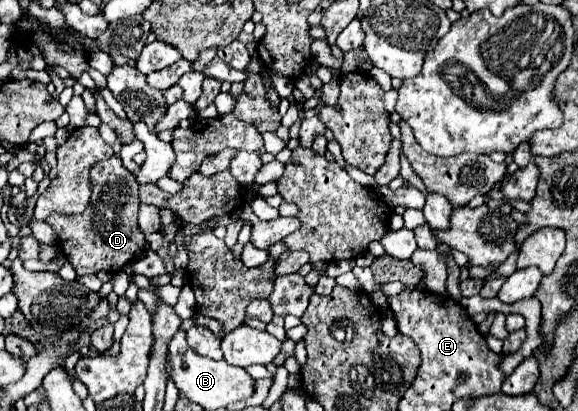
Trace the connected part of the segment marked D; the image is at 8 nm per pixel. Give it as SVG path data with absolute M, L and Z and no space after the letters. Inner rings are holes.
M118 156L96 162L90 168L92 178L92 198L90 206L82 214L50 214L46 222L58 234L58 246L64 256L74 264L78 278L88 274L98 274L100 270L118 274L126 264L136 262L144 250L146 240L142 230L138 230L138 180L128 172Z

